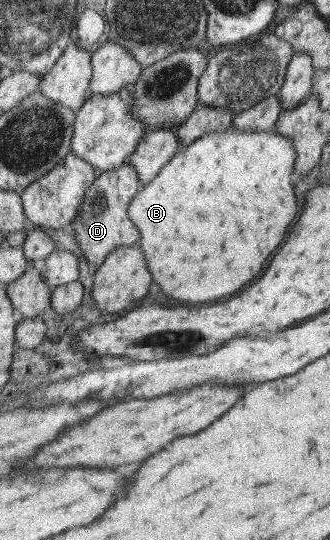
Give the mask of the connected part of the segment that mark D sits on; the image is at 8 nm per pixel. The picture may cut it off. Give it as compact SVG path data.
M125 163L120 168L100 174L93 182L93 187L85 192L81 213L73 220L71 228L76 232L76 241L88 263L101 265L115 249L139 243L141 231L129 217L129 206L142 187L137 169Z

